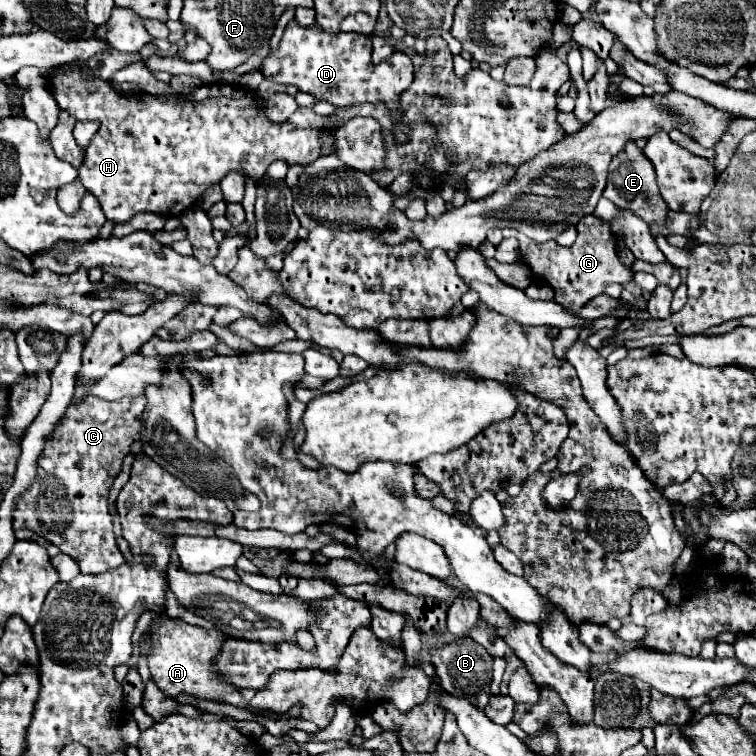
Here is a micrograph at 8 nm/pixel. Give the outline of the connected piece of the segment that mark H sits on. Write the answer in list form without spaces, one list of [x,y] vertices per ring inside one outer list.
[[[87,66],[67,72],[63,72],[61,68],[51,68],[47,70],[47,80],[61,110],[67,110],[79,122],[93,120],[101,124],[93,136],[93,152],[85,154],[85,162],[79,168],[79,178],[83,186],[93,196],[97,196],[107,220],[113,220],[117,224],[131,220],[137,212],[181,216],[187,208],[199,202],[201,194],[207,188],[219,184],[229,172],[241,172],[251,180],[259,180],[265,174],[267,166],[275,160],[283,160],[287,162],[287,166],[299,164],[305,168],[321,156],[319,150],[323,150],[323,136],[333,138],[335,156],[343,160],[345,166],[365,174],[375,174],[385,168],[387,152],[385,140],[381,136],[381,126],[375,118],[369,116],[355,116],[341,122],[339,126],[331,126],[327,124],[329,116],[321,116],[311,108],[299,108],[293,118],[277,124],[265,116],[265,110],[259,102],[255,104],[255,108],[229,108],[225,104],[219,106],[217,96],[207,96],[201,102],[181,96],[151,96],[147,92],[123,96],[113,90],[109,80],[95,76]]]

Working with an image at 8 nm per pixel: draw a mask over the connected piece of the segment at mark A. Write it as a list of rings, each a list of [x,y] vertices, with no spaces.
[[[161,618],[161,622],[151,628],[151,632],[153,632],[153,652],[149,656],[149,670],[151,670],[155,684],[163,690],[163,694],[167,694],[169,698],[179,696],[179,694],[189,694],[189,696],[203,698],[203,700],[217,700],[219,698],[225,704],[233,704],[237,708],[247,708],[239,688],[231,686],[217,670],[213,670],[215,658],[221,654],[223,644],[225,644],[225,636],[221,632],[205,630],[205,628],[199,628],[199,626],[191,626],[183,620],[169,620],[169,618]]]

